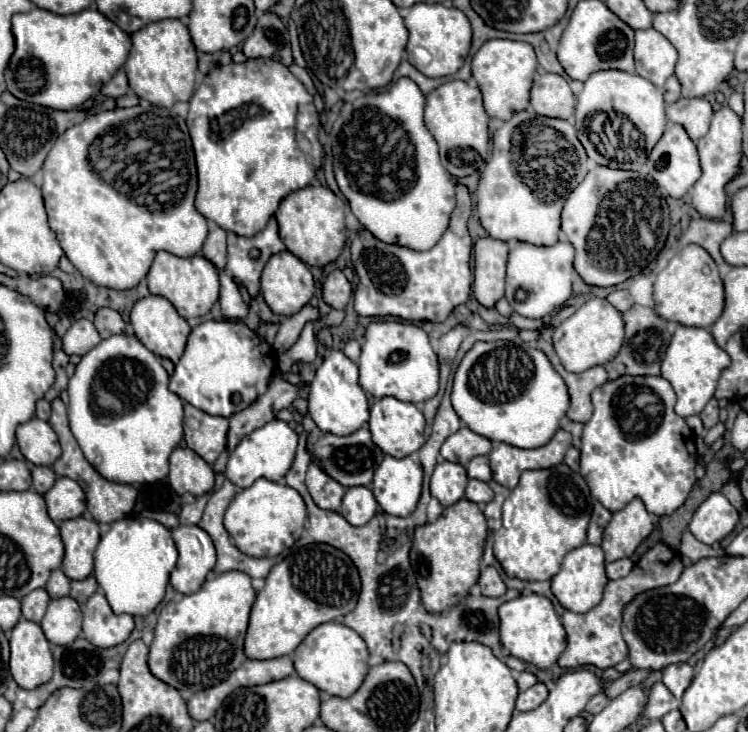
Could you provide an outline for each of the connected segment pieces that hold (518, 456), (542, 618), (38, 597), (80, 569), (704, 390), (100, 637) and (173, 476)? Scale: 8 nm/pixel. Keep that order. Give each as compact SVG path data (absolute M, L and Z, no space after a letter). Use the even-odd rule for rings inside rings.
M559 429L547 445L537 449L519 449L507 443L495 443L489 453L493 479L503 487L513 489L523 471L549 469L563 463L563 457L569 447L571 447L571 433L563 429Z
M521 595L499 607L499 637L501 645L517 659L541 669L549 669L565 649L565 629L553 609L553 603L543 595Z
M35 589L31 591L29 595L25 595L21 599L21 611L23 611L23 617L33 621L33 623L41 623L43 615L45 615L45 609L49 605L49 595L45 589Z
M75 517L59 525L65 545L61 571L69 579L85 579L93 573L93 553L99 543L99 525L93 519Z
M679 325L677 331L673 333L665 359L661 363L661 377L665 377L677 393L675 413L681 415L683 419L687 419L691 415L699 415L703 411L705 403L713 397L717 379L729 363L731 363L729 355L721 347L717 347L717 343L713 341L713 337L707 329Z
M103 593L89 597L83 611L83 635L95 647L115 647L133 631L131 615L115 615Z
M177 447L169 457L169 483L177 495L203 495L213 487L215 473L195 451Z

